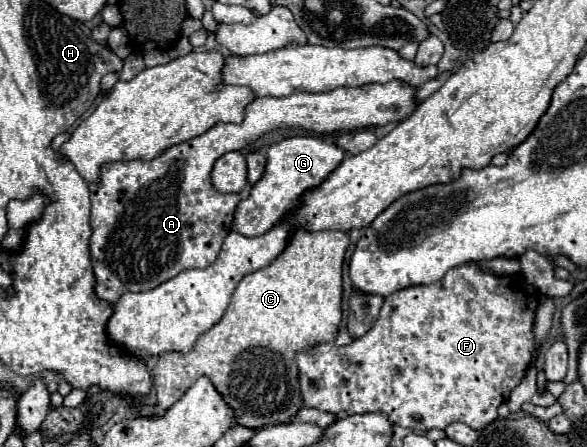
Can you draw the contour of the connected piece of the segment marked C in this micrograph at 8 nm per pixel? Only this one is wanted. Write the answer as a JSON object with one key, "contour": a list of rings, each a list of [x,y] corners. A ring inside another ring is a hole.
{"contour":[[[295,231],[287,249],[269,267],[263,267],[241,279],[223,319],[197,339],[193,351],[171,351],[159,357],[153,369],[159,409],[169,409],[201,375],[205,375],[211,379],[223,401],[233,409],[233,417],[239,425],[249,429],[261,429],[291,423],[291,419],[303,407],[303,397],[299,389],[299,367],[295,363],[295,355],[299,351],[313,349],[319,343],[331,343],[337,337],[337,329],[341,323],[343,291],[341,267],[347,245],[349,237],[341,231]]]}

